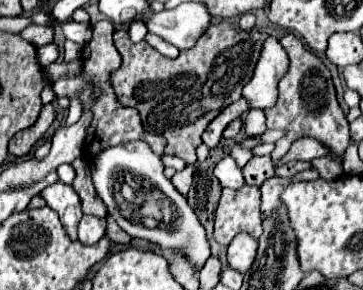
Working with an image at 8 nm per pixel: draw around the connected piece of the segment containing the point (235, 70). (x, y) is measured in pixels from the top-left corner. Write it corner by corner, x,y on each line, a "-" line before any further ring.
220,22
208,26
208,30
200,36
194,48
182,50
176,60
170,60
156,52
148,42
134,44
126,32
126,28
118,28
114,32
114,44
122,56
122,66
112,72
112,86
116,90
118,102
122,106
132,106
140,112
140,118
144,122
144,128
152,134
162,134
168,140
166,154
180,156
188,164
196,162
196,148
202,144
202,132
206,126
222,112
222,108
230,106
238,98
242,98
242,88
250,82
254,74
254,60
258,62
262,46
266,42
268,34
260,32
256,28
252,30
236,30
230,22

